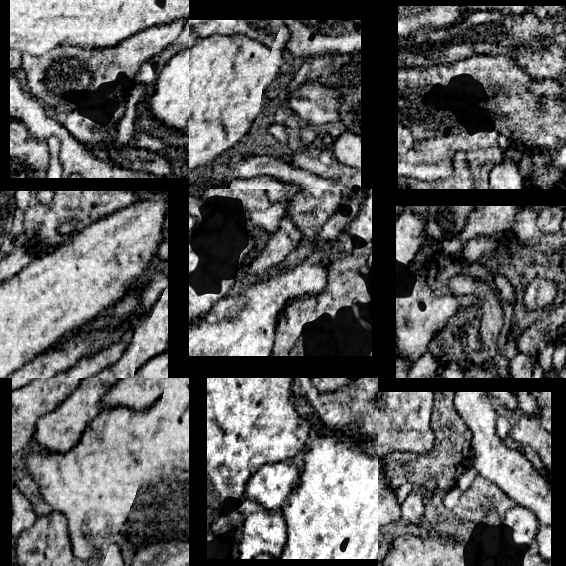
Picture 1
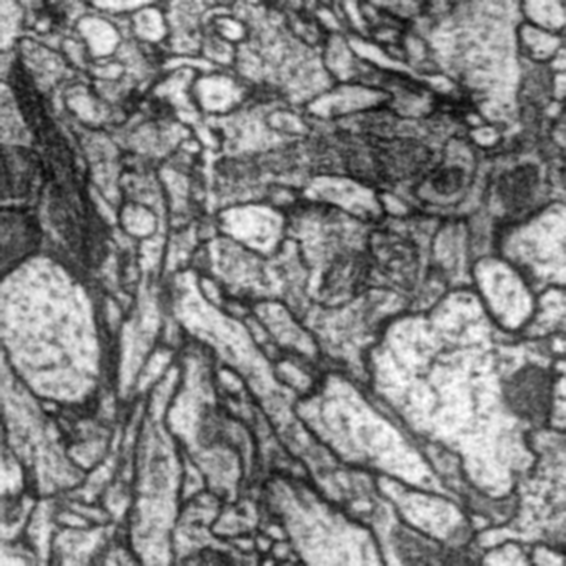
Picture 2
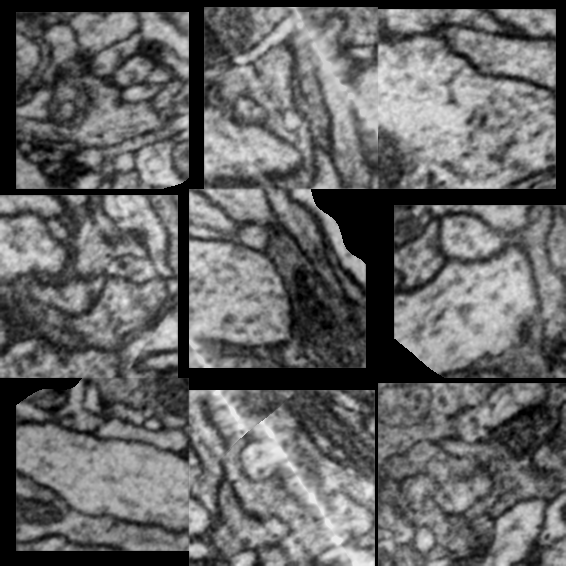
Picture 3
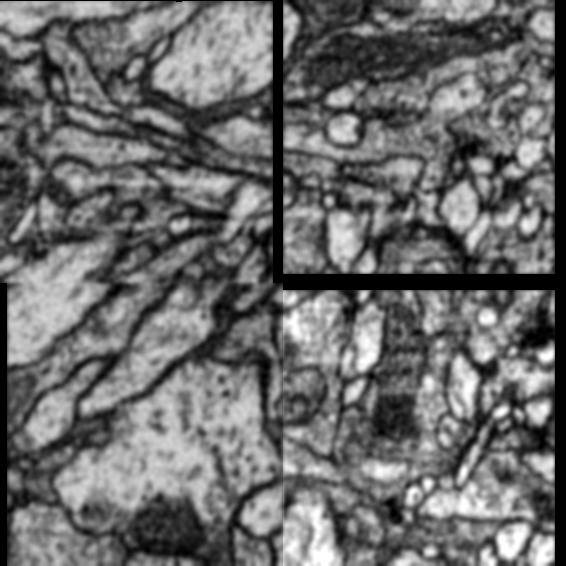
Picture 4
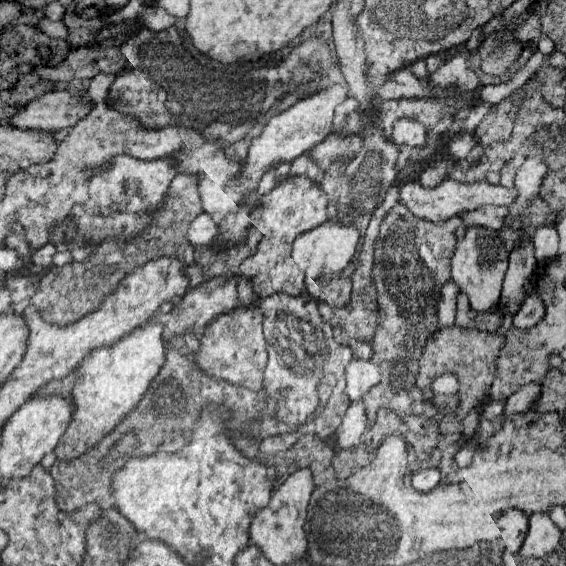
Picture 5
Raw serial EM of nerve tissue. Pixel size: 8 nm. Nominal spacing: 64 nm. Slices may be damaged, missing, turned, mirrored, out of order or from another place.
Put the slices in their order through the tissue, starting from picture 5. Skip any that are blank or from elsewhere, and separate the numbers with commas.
5, 2, 4, 3, 1

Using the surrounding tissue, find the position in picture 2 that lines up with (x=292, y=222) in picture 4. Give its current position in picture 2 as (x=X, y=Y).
(x=235, y=268)

